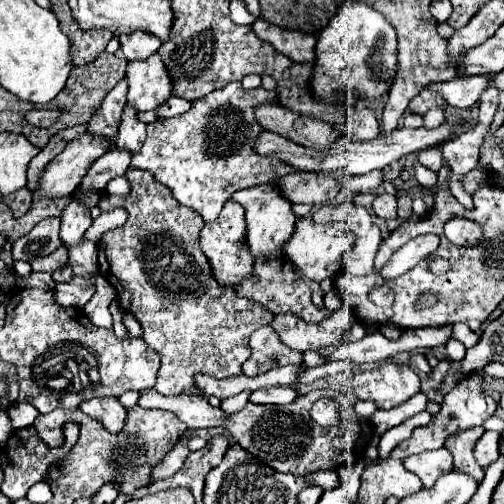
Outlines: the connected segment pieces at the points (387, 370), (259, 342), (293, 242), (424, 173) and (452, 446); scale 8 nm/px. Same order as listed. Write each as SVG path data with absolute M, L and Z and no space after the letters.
M384 363L370 371L356 373L350 381L354 395L374 401L382 409L392 409L420 393L420 377L408 365Z
M269 326L260 327L254 331L249 342L255 342L255 347L251 351L250 359L242 367L244 375L256 377L260 373L266 373L272 365L302 363L302 353L288 349Z
M300 219L296 223L296 231L290 237L290 243L284 247L284 255L294 263L300 275L308 281L322 283L328 277L334 277L340 271L342 253L354 245L354 233L350 231L348 223L326 223L318 225L312 219Z
M416 161L416 163L414 163L414 175L416 175L418 183L420 183L420 185L424 185L424 187L428 187L428 189L436 185L436 173L434 173L432 169L424 167L420 161Z
M474 427L470 431L460 431L446 439L446 449L454 455L454 469L466 471L468 475L474 475L474 479L482 481L484 469L478 467L478 461L474 459L474 445L482 437L484 429Z

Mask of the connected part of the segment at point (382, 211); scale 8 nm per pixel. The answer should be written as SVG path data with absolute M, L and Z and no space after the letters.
M376 195L372 209L382 219L394 219L396 217L396 197L394 195Z

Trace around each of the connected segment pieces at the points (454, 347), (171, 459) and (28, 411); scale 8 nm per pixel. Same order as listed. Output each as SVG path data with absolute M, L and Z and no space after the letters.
M450 339L450 341L446 343L446 355L448 355L448 359L452 359L452 361L462 361L462 359L464 359L464 353L466 353L466 347L464 347L460 341Z
M182 439L184 443L174 447L170 453L166 453L166 457L150 471L150 481L162 481L162 479L170 479L182 465L184 465L184 459L188 455L188 449L186 449L186 441L188 439Z
M14 403L6 409L6 415L12 423L14 429L22 429L34 423L34 419L40 415L38 411L34 411L34 407L30 407L28 403Z

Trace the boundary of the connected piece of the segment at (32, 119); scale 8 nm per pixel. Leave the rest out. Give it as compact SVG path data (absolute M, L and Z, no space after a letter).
M28 111L26 113L26 121L32 123L34 127L50 127L52 123L56 123L60 117L60 111Z

